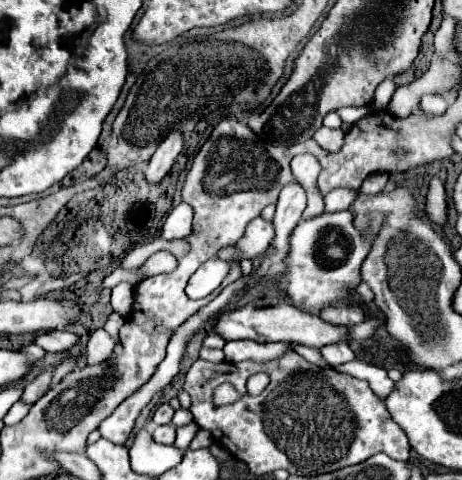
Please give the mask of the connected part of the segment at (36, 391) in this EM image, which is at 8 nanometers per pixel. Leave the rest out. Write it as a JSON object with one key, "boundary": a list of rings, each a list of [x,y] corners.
{"boundary":[[[48,368],[46,372],[38,374],[38,376],[24,388],[24,394],[22,394],[20,402],[30,404],[30,406],[32,406],[34,402],[38,402],[38,398],[42,398],[42,394],[46,394],[46,390],[48,390],[48,386],[50,386],[52,372],[54,372],[54,368]]]}

